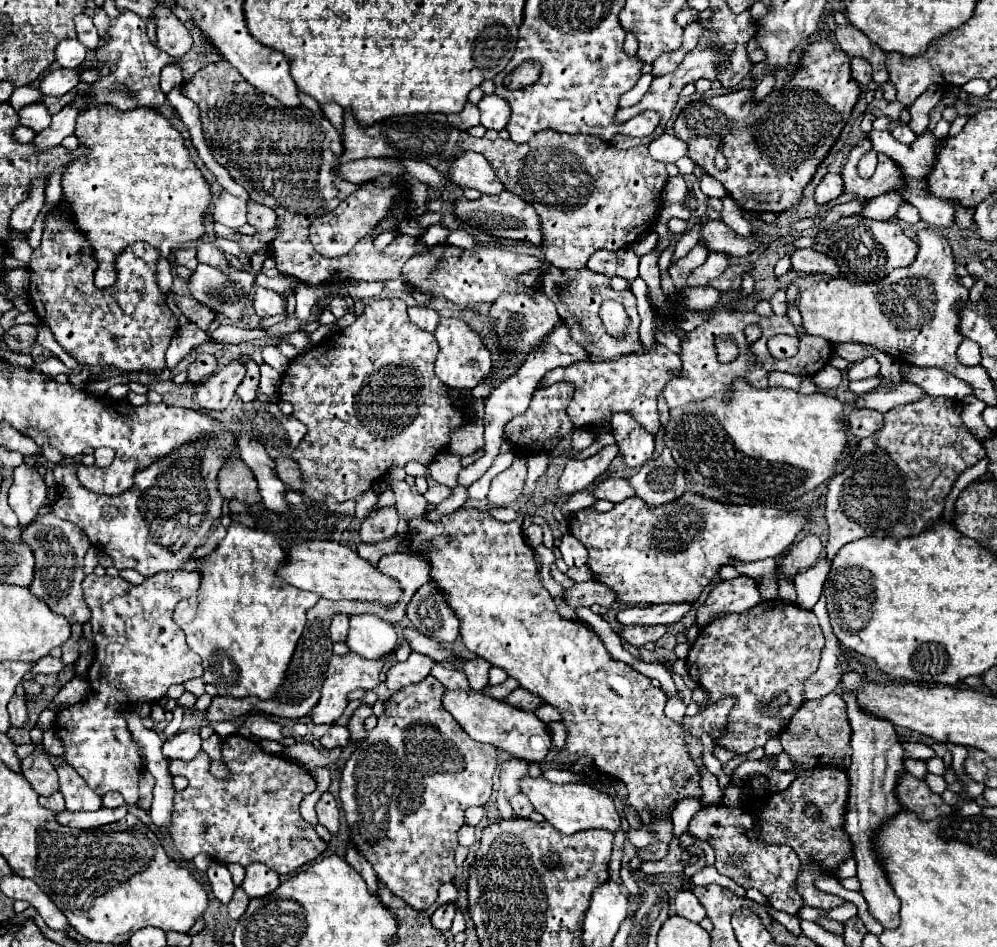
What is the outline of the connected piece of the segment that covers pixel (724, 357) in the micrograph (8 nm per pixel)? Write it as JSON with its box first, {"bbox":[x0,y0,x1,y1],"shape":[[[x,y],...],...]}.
{"bbox":[717,338,737,362],"shape":[[[717,338],[717,356],[721,362],[731,362],[737,354],[737,346],[731,338]]]}

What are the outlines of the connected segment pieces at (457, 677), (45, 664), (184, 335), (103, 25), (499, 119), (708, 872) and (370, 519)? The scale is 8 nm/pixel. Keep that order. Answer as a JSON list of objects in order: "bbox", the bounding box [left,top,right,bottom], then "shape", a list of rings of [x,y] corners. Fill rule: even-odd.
[{"bbox":[431,664,469,690],"shape":[[[435,664],[433,668],[431,668],[431,674],[437,678],[437,680],[441,680],[441,684],[445,686],[445,688],[449,688],[449,690],[469,690],[469,680],[467,680],[467,676],[463,676],[463,672],[455,672],[455,670],[447,670],[447,668],[443,668],[441,664]]]},{"bbox":[29,656,65,674],"shape":[[[43,656],[41,660],[37,660],[33,664],[33,668],[29,670],[31,674],[57,674],[65,664],[57,658],[51,658],[51,656]]]},{"bbox":[166,322,210,368],"shape":[[[193,322],[179,328],[166,352],[167,368],[174,368],[196,346],[210,337]]]},{"bbox":[93,6,109,46],"shape":[[[95,6],[95,10],[93,10],[93,22],[95,22],[95,26],[97,26],[97,30],[101,32],[101,42],[99,42],[99,46],[105,42],[105,34],[107,34],[107,24],[109,24],[109,16],[107,16],[107,12],[105,12],[105,8],[103,6]]]},{"bbox":[477,94,511,130],"shape":[[[497,94],[483,96],[481,102],[477,104],[477,108],[481,112],[481,124],[485,128],[501,130],[509,122],[509,112],[511,112],[509,102],[501,100],[501,96],[497,96]]]},{"bbox":[693,866,745,896],"shape":[[[715,866],[711,868],[703,868],[703,870],[699,870],[693,878],[693,884],[695,886],[707,886],[707,884],[721,884],[721,886],[725,886],[725,888],[731,888],[737,896],[745,896],[745,888],[741,888],[739,884],[735,884],[735,882],[731,882],[729,878],[725,878],[725,876],[721,876],[717,870],[715,870]]]},{"bbox":[361,508,399,544],"shape":[[[395,508],[375,510],[361,524],[361,542],[377,544],[389,540],[397,534],[397,526],[399,526],[399,516]]]}]

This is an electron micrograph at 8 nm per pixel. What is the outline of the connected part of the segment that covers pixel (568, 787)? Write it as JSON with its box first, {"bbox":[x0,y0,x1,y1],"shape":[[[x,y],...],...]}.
{"bbox":[521,776,621,836],"shape":[[[525,776],[521,780],[521,792],[531,800],[537,812],[545,816],[545,820],[555,826],[559,832],[571,836],[581,830],[607,830],[611,834],[617,834],[621,830],[621,816],[615,808],[615,802],[611,796],[599,792],[597,788],[583,786],[583,784],[551,784],[543,776],[529,778]]]}

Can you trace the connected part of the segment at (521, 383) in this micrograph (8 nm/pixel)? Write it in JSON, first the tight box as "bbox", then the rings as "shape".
{"bbox":[457,322,589,488],"shape":[[[563,322],[557,324],[557,328],[547,336],[545,344],[533,348],[533,352],[529,354],[529,360],[525,360],[525,364],[511,378],[507,378],[501,386],[497,386],[487,396],[487,402],[485,402],[485,418],[483,418],[483,422],[485,422],[485,448],[487,450],[485,450],[485,454],[477,462],[473,462],[471,466],[467,466],[467,468],[463,468],[459,472],[459,478],[457,478],[459,486],[465,486],[467,488],[469,484],[473,484],[475,480],[479,480],[489,470],[489,466],[493,464],[493,460],[501,452],[501,444],[505,442],[505,438],[503,438],[503,426],[513,416],[517,416],[517,414],[521,414],[521,412],[527,410],[527,406],[531,402],[531,396],[535,392],[535,386],[545,376],[545,372],[549,372],[549,370],[553,370],[557,366],[571,366],[571,364],[581,362],[581,360],[589,360],[589,352],[585,352],[585,348],[581,348],[579,344],[575,344],[571,340],[569,330],[567,330],[567,326]]]}

